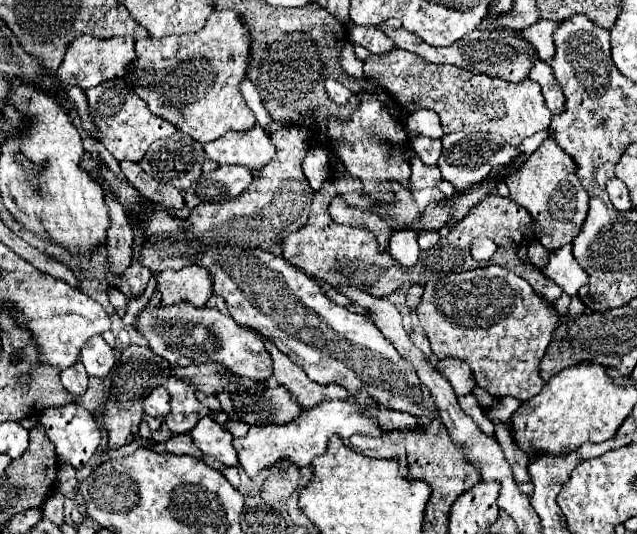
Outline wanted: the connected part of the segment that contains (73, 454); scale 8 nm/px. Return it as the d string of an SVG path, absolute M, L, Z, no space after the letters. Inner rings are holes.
M67 404L61 408L47 408L43 410L39 422L47 428L49 440L55 444L55 452L59 456L59 462L71 462L75 468L81 468L89 462L89 458L95 454L95 450L101 444L101 430L93 418L93 414L79 404Z

